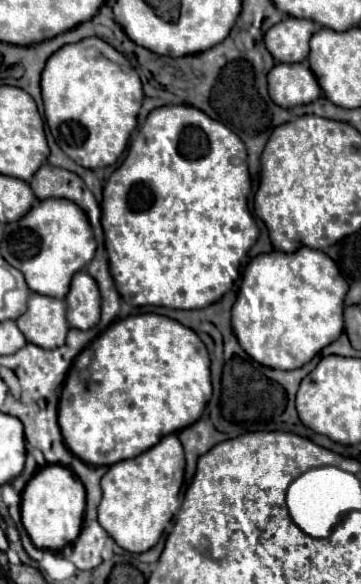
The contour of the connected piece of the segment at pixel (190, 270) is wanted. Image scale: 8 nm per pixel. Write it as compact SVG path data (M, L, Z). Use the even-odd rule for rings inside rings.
M165 105L165 107L153 109L147 115L143 127L137 131L137 135L127 151L125 161L109 177L109 181L103 189L103 201L101 201L101 225L105 231L105 239L107 239L105 247L107 247L107 255L109 255L109 267L111 267L111 275L115 279L117 291L121 293L121 297L125 295L125 303L129 303L133 307L163 305L163 307L171 307L171 309L201 309L201 307L207 307L207 305L215 303L217 299L221 299L233 287L235 279L240 277L241 263L245 261L251 245L259 237L257 223L251 217L249 205L247 205L249 191L251 191L251 179L249 179L249 171L247 171L247 151L245 151L243 141L231 129L227 129L223 123L211 119L201 109L195 109L191 105Z

